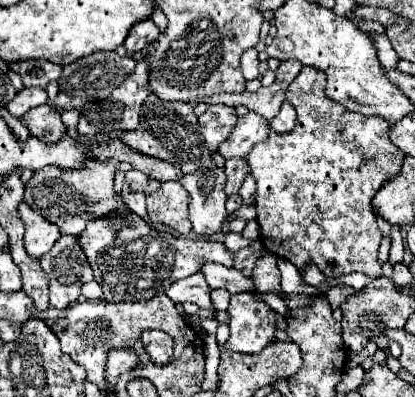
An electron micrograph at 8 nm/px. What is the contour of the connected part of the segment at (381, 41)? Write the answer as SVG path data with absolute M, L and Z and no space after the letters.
M370 32L369 35L372 37L372 41L374 41L378 59L379 61L382 61L382 66L386 69L396 69L399 57L393 49L390 40L386 37L387 35L384 33L376 34L373 32Z

